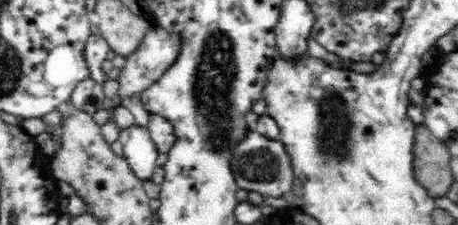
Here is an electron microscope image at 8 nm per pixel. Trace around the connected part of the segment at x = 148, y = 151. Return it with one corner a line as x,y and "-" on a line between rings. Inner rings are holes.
134,124
133,127
120,131
117,141
122,143
123,158
132,171
143,180
150,179
157,166
158,153
148,129

